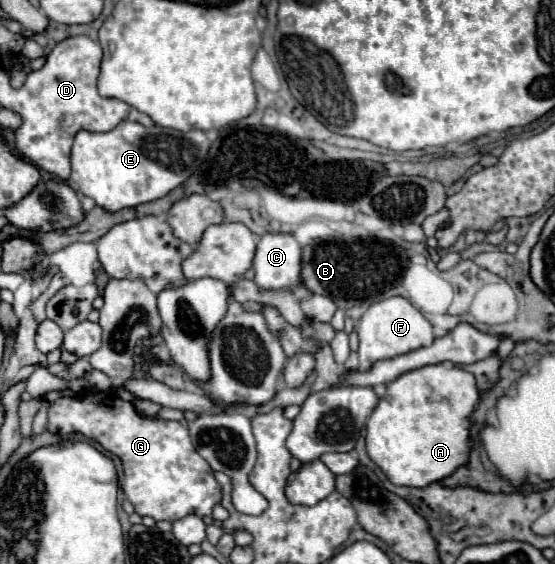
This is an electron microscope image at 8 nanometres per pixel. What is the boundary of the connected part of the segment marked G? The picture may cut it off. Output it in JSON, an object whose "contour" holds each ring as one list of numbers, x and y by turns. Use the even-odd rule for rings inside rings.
{"contour":[[86,393,82,397,60,397,56,399,48,409,48,423,46,431,54,435,70,435,70,433,82,433,88,439,98,441,106,451,114,453,122,461,124,481,122,489,128,501,134,505,134,511,138,515,148,515,156,521,176,521,186,515,212,515,212,507,220,501,220,485,214,479,214,471,210,465,196,453,188,429,180,425,178,421,164,421,164,419,150,419,136,411,136,407,130,401,120,399,114,395,112,405,102,405,94,401,94,393]]}

